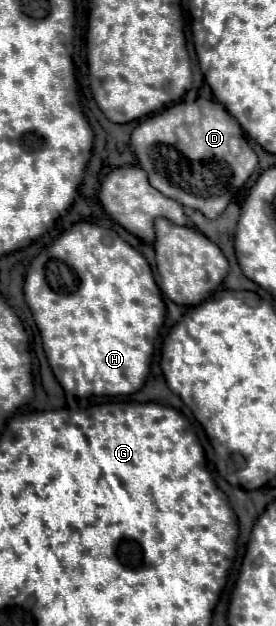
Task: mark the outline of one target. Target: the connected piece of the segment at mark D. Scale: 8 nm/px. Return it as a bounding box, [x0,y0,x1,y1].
[130,97,258,220]

